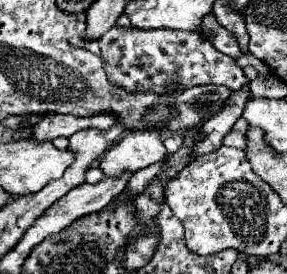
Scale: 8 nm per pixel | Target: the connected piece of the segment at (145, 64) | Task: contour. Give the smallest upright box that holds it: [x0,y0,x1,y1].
[99,25,249,95]

